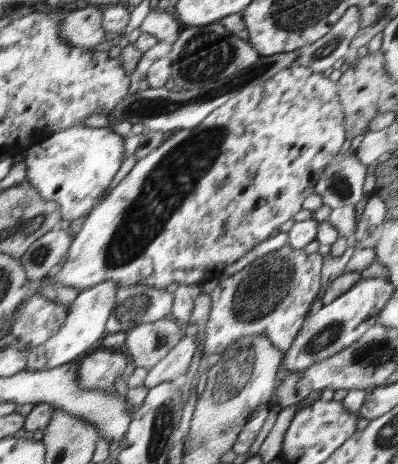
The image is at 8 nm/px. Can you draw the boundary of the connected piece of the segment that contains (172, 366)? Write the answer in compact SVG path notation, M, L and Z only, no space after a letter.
M185 334L161 362L148 369L144 385L150 389L163 381L182 379L195 356L197 345L194 337Z

